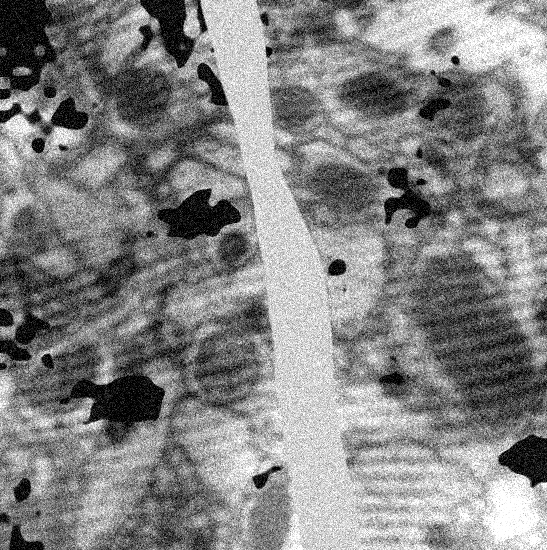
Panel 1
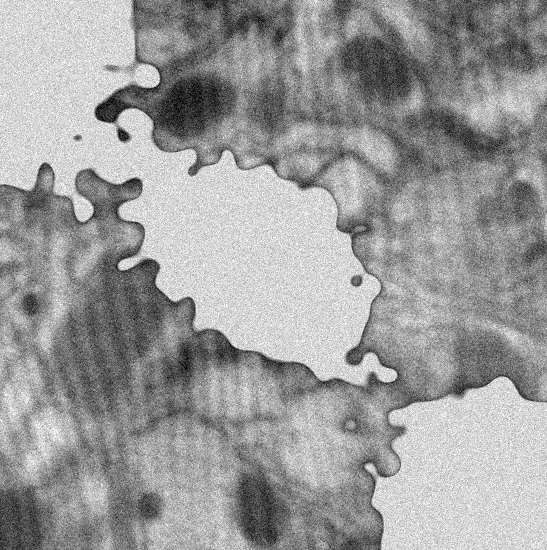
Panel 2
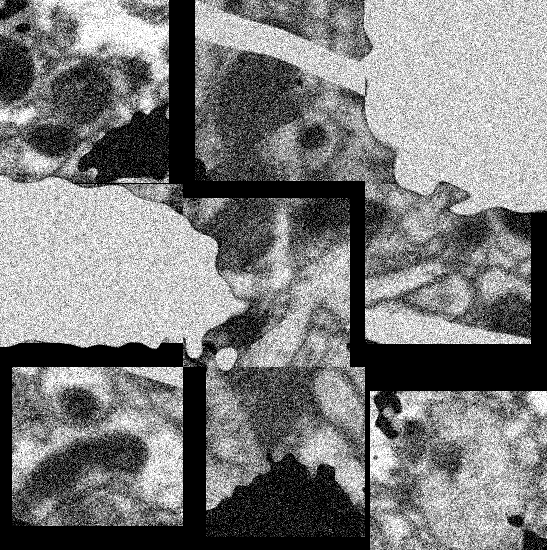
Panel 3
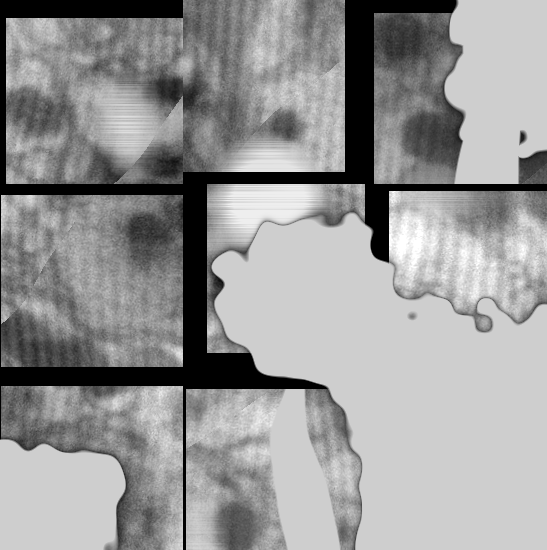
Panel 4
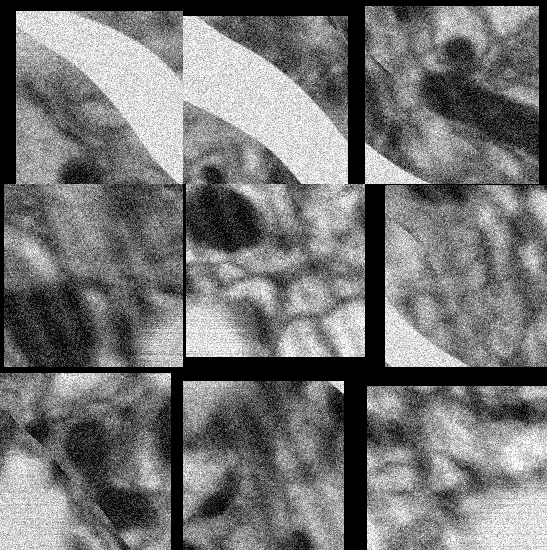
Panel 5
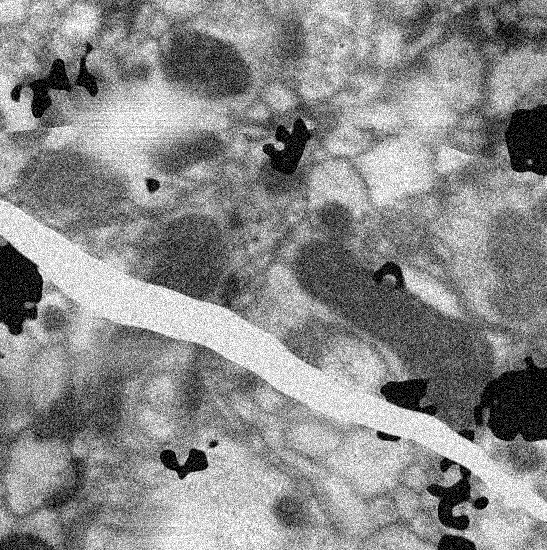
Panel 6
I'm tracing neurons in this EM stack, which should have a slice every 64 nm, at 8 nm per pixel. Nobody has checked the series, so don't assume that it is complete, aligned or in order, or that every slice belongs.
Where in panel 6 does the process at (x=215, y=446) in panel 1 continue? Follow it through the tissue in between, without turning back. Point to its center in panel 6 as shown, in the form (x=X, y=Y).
(x=372, y=464)

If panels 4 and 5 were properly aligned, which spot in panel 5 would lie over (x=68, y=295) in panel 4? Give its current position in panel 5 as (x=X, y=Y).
(x=52, y=238)

